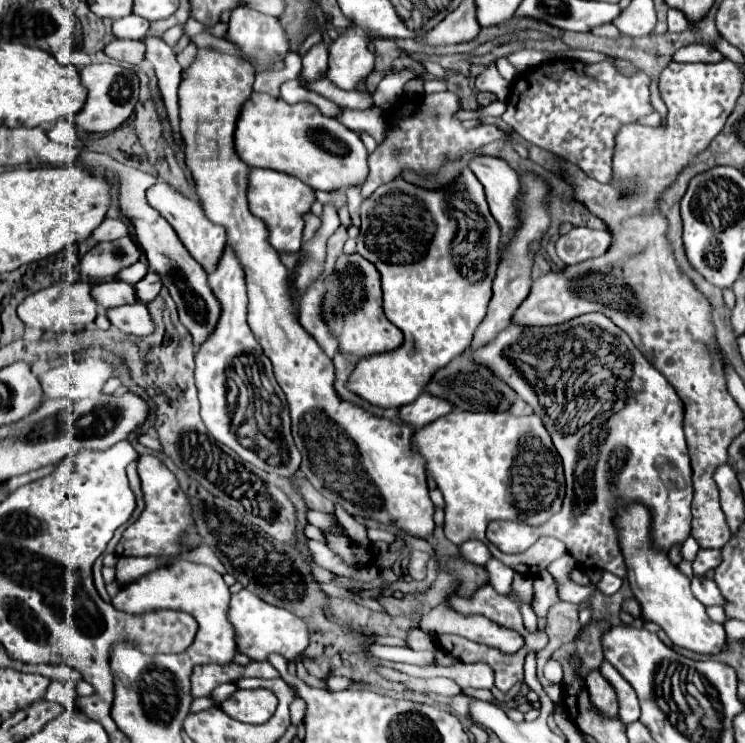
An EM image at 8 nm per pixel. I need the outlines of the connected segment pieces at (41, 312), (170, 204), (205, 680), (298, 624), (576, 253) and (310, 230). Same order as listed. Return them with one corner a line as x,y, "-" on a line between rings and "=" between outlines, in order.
76,281
76,283
56,283
52,287
40,289
28,295
18,305
18,317
26,327
34,327
40,331
54,331
54,333
78,333
88,323
92,323
98,315
98,303
90,295
92,283
=
158,181
152,189
146,191
146,199
148,199
148,205
154,207
170,225
172,229
176,231
176,235
180,237
180,241
184,243
184,247
190,251
192,257
196,257
196,261
210,273
214,271
222,251
224,251
224,245
226,245
226,229
222,225
216,225
212,223
204,211
202,211
202,205
196,201
196,199
188,199
186,195
182,195
178,189
170,187
168,183
164,181
=
236,663
228,665
196,665
190,675
190,695
194,699
206,697
212,693
214,687
222,683
234,683
242,677
262,677
270,679
272,677
272,667
252,667
254,663
240,667
=
242,589
232,595
228,603
228,619
234,629
236,649
248,655
252,661
266,661
270,653
278,653
290,661
308,647
308,629
302,619
298,619
286,609
278,609
274,605
268,605
266,601
260,601
260,597
248,589
=
572,227
570,233
560,235
556,241
556,253
566,265
598,257
608,247
610,247
610,233
590,227
=
308,213
306,215
306,229
304,229
304,243
308,243
316,235
318,229
320,229
320,219
316,215

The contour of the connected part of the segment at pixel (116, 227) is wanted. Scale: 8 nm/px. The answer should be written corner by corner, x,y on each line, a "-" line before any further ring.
106,219
92,233
92,237
96,241
114,241
114,239
120,239
126,235
130,235
130,221
126,221
126,219

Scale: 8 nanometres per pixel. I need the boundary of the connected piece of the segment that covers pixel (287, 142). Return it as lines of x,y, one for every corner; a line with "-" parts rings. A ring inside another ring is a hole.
254,93
242,107
236,125
236,151
250,167
264,167
298,177
318,191
340,191
362,187
368,177
368,151
358,133
332,117
326,117
312,103
288,105
266,93

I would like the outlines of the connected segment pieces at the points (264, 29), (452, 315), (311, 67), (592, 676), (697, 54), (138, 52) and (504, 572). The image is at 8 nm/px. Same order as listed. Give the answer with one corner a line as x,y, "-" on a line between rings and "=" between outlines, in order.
238,5
236,9
230,11
226,41
230,41
232,45
236,45
242,51
244,59
252,59
258,67
266,67
266,69
272,69
274,59
276,57
284,59
286,53
290,51
290,43
286,39
286,31
280,25
280,21
276,17
264,15
264,13
256,11
256,9
244,7
244,5
=
468,167
462,171
462,177
456,183
456,187
450,189
450,191
426,191
426,189
420,189
420,187
416,187
412,183
406,183
404,179
396,179
394,183
386,183
386,185
378,187
362,203
360,215
362,215
362,227
360,227
360,237
358,237
358,253
364,259
368,259
370,263
374,263
374,267
380,271
380,275
382,275
382,291
384,291
384,313
404,333
404,343
393,351
360,359
360,363
356,365
354,373
348,379
348,389
352,389
354,393
358,393
360,397
364,397
366,401
370,401
372,405
380,405
380,407
402,407
402,405
412,403
426,389
428,381
432,379
432,375
438,369
446,367
454,357
462,355
470,347
470,341
474,337
474,331
480,325
480,321
484,319
486,307
490,303
492,281
496,277
496,267
498,267
498,263
496,263
496,243
500,239
500,227
496,227
496,219
492,219
492,215
488,211
488,203
486,203
486,197
484,197
482,183
474,177
474,173
=
318,43
304,55
300,77
306,83
312,83
320,77
326,77
326,71
328,71
328,47
326,43
=
594,669
586,675
586,687
590,693
590,699
594,707
600,707
604,715
618,715
618,701
616,701
616,691
614,687
602,677
600,669
=
694,43
683,47
673,56
673,60
680,63
716,63
724,59
724,55
705,43
=
114,39
106,45
106,55
118,61
128,61
132,65
140,65
146,55
144,41
126,41
126,39
=
490,559
484,569
490,575
490,583
492,587
500,593
500,595
512,595
512,569
508,565
502,565
498,559

